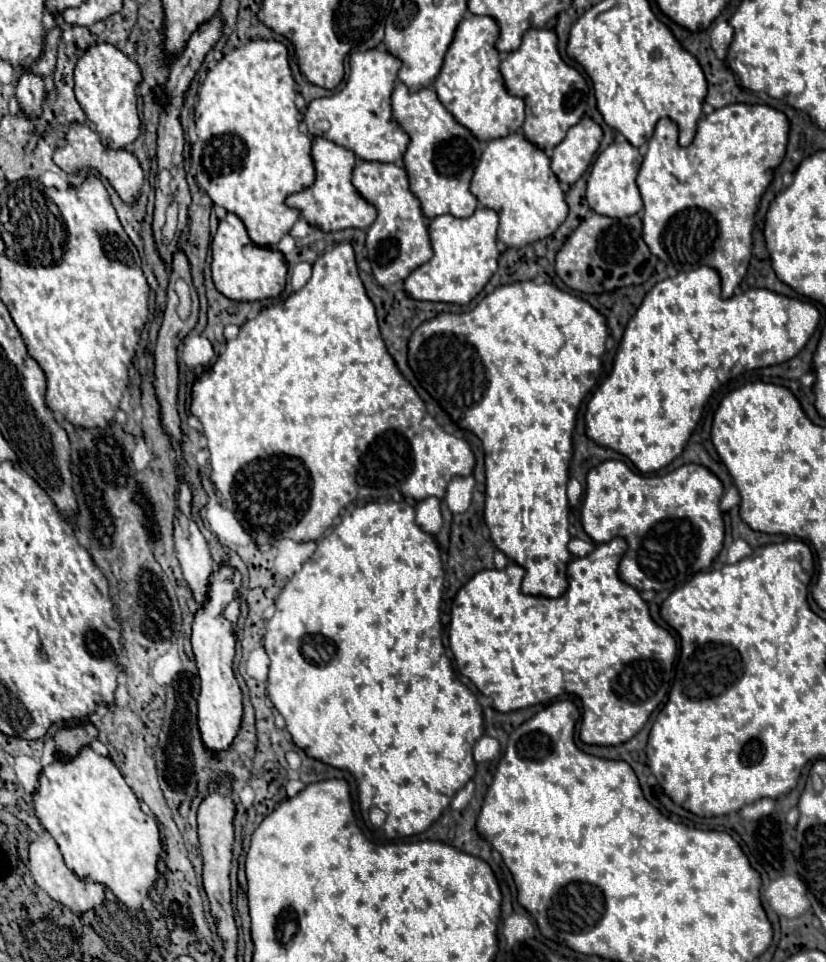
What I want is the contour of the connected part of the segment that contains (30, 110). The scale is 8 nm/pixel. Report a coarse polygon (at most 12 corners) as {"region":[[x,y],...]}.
{"region":[[21,75],[15,95],[29,119],[41,117],[45,83]]}

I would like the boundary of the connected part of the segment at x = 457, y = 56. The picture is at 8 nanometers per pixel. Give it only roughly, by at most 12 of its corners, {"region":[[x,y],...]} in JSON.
{"region":[[469,13],[435,79],[439,101],[479,141],[517,133],[495,49],[499,25]]}

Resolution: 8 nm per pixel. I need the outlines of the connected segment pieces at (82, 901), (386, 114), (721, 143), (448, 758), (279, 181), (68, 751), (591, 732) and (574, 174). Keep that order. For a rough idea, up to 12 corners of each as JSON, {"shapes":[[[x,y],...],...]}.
{"shapes":[[[51,837],[29,845],[35,883],[73,913],[95,909],[105,887],[75,877]],[[355,51],[339,93],[309,103],[309,133],[397,163],[409,135],[391,115],[401,61]],[[733,103],[689,147],[661,119],[637,185],[677,271],[747,273],[789,119]],[[407,501],[343,507],[267,621],[293,743],[389,839],[475,775]],[[255,39],[199,87],[197,179],[277,247],[315,181],[289,51]],[[93,723],[59,729],[55,755],[73,759],[93,739]],[[615,537],[557,599],[483,569],[451,607],[457,669],[507,713],[571,693],[619,745],[677,641],[619,579]],[[593,119],[573,125],[551,155],[559,181],[589,169],[603,131]]]}

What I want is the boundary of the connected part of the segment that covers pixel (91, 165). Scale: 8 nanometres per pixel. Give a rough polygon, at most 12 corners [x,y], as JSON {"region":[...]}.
{"region":[[73,123],[53,161],[65,173],[99,171],[123,203],[139,199],[145,175],[129,151],[105,147]]}

